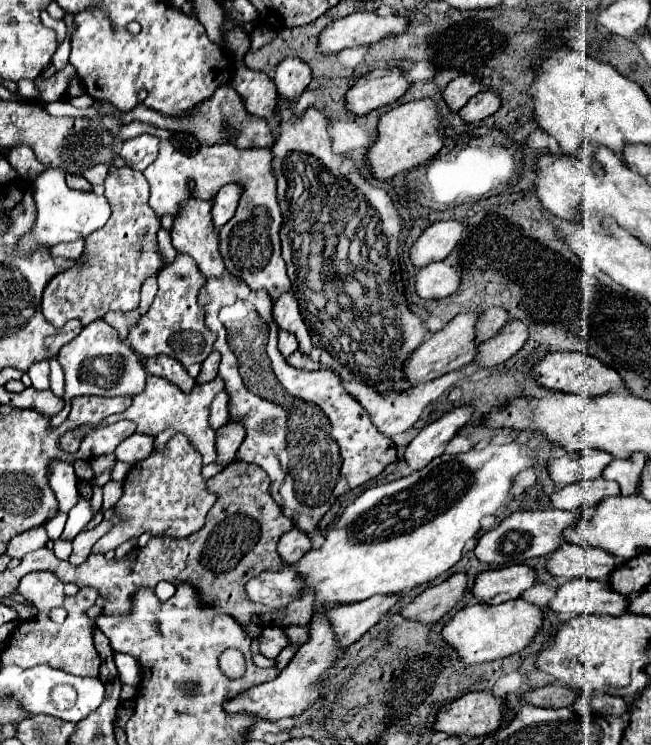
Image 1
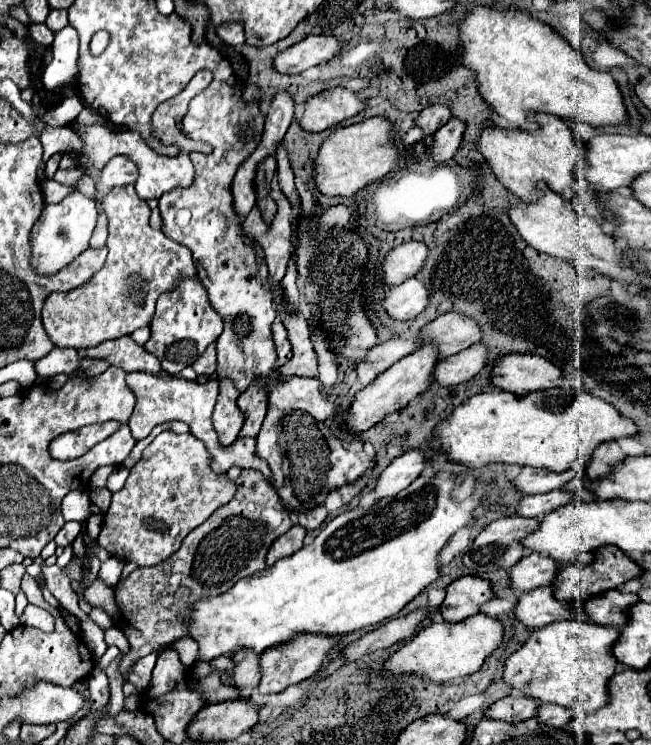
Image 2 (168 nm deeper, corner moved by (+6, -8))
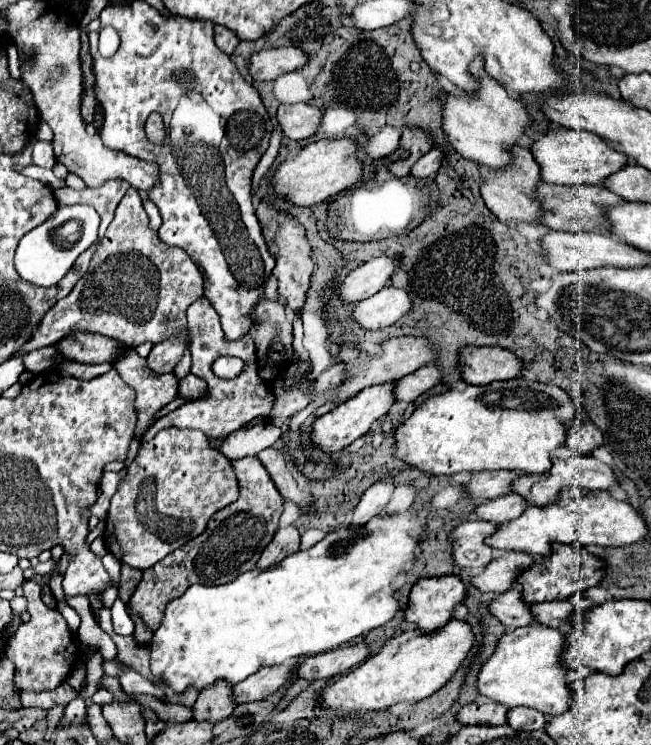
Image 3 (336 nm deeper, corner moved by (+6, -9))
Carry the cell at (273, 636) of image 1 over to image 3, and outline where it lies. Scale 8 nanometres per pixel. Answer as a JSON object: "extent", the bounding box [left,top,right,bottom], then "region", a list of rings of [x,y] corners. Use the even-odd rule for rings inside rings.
{"extent":[192,681,236,723],"region":[[[218,681],[218,685],[204,689],[192,707],[194,713],[192,719],[208,721],[208,723],[218,723],[226,719],[236,707],[230,697],[232,697],[232,685],[224,681]]]}

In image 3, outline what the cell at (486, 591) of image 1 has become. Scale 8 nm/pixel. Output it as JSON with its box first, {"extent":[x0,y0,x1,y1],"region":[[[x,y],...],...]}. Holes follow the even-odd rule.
{"extent":[404,577,464,631],"region":[[[422,577],[414,583],[404,621],[414,623],[422,631],[440,629],[450,621],[450,611],[464,599],[464,585],[458,577]]]}

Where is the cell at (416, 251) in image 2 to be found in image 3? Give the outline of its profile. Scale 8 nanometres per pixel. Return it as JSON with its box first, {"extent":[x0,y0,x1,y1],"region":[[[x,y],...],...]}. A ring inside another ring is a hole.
{"extent":[336,257,394,303],"region":[[[388,257],[370,259],[344,277],[342,285],[336,291],[336,297],[346,303],[368,299],[370,295],[378,293],[388,285],[392,271],[394,271],[394,261],[390,261]]]}

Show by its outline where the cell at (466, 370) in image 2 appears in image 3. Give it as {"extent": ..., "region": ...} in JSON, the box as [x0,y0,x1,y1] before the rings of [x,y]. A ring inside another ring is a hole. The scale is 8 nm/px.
{"extent":[394,365,442,403],"region":[[[426,365],[426,367],[420,367],[418,371],[398,379],[394,383],[394,393],[396,393],[394,397],[396,397],[396,401],[406,401],[406,403],[414,401],[418,395],[422,395],[424,391],[428,391],[432,385],[438,383],[440,373],[442,371],[438,367]]]}

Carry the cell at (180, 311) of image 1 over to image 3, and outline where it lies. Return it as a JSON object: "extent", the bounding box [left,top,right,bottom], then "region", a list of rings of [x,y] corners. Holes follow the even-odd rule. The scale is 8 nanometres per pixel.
{"extent":[146,331,190,375],"region":[[[186,331],[178,337],[172,337],[170,341],[162,341],[154,345],[150,355],[146,357],[146,365],[158,375],[172,373],[174,365],[182,359],[182,353],[184,353],[184,347],[188,347],[188,341],[190,341],[190,333]]]}

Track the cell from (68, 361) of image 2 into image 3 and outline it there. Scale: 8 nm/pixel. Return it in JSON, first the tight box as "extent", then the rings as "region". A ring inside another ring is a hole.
{"extent":[22,347,56,373],"region":[[[42,347],[42,349],[36,349],[36,351],[30,351],[26,355],[22,355],[22,361],[24,361],[24,367],[32,373],[42,373],[42,371],[48,371],[52,367],[52,357],[56,355],[56,349],[54,347]]]}

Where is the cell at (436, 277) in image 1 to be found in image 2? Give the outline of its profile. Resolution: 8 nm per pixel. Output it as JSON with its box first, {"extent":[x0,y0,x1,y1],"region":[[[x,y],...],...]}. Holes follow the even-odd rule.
{"extent":[384,278,428,320],"region":[[[410,278],[396,288],[392,288],[384,300],[386,312],[396,320],[416,318],[428,304],[426,284],[418,278]]]}

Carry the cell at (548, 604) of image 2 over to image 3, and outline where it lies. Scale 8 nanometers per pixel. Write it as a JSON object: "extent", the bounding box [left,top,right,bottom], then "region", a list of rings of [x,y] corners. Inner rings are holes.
{"extent":[488,587,534,627],"region":[[[518,587],[508,589],[506,593],[498,595],[488,603],[488,611],[502,623],[512,627],[526,627],[534,623],[534,617],[530,613],[530,605],[522,601],[522,595],[518,593]]]}

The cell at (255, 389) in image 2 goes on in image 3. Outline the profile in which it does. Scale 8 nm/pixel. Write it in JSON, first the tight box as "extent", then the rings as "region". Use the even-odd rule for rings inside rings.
{"extent":[256,203,314,311],"region":[[[262,203],[256,209],[256,215],[258,215],[258,221],[260,221],[262,235],[266,239],[268,251],[276,259],[276,267],[274,267],[272,273],[278,277],[278,293],[280,293],[282,299],[286,299],[286,305],[292,311],[298,311],[304,305],[306,291],[308,291],[308,285],[310,285],[310,275],[314,271],[314,263],[312,263],[312,257],[310,257],[310,245],[304,239],[304,227],[294,217],[290,217],[282,211],[276,211],[274,207],[270,207],[266,203]]]}

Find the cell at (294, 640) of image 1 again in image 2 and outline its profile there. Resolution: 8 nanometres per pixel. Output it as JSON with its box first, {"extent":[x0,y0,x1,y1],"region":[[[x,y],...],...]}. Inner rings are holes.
{"extent":[258,634,340,694],"region":[[[302,634],[296,636],[296,640],[290,640],[290,644],[280,644],[278,648],[270,648],[270,652],[264,652],[260,658],[262,662],[262,680],[258,684],[260,694],[276,694],[286,690],[292,684],[298,684],[310,676],[314,676],[322,664],[328,652],[338,644],[340,636],[310,636]]]}

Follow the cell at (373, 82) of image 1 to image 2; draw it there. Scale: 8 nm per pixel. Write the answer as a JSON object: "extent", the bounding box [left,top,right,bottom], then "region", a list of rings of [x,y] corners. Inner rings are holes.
{"extent":[300,88,368,132],"region":[[[330,88],[306,102],[306,110],[300,124],[308,132],[322,132],[352,118],[364,110],[368,100],[360,98],[360,92],[348,88]]]}

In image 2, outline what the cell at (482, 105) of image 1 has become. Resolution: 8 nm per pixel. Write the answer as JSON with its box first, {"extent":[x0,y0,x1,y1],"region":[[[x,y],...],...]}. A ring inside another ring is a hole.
{"extent":[432,118,466,162],"region":[[[450,118],[436,134],[436,142],[434,142],[434,148],[432,148],[432,158],[436,162],[446,162],[450,160],[458,146],[460,146],[460,140],[464,136],[464,130],[466,130],[466,124],[462,124],[462,120],[458,118]]]}

